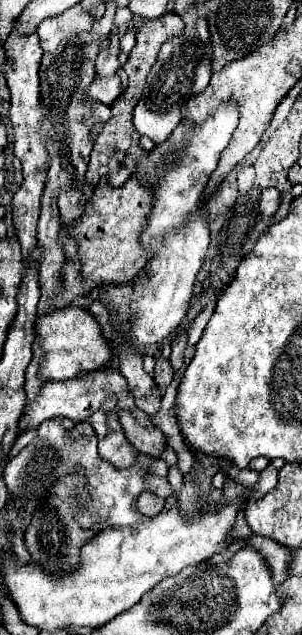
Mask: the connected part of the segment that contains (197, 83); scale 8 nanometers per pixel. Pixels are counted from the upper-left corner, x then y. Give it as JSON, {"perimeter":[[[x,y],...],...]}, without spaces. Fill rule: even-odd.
{"perimeter":[[[199,17],[193,27],[187,27],[161,47],[161,59],[151,69],[143,97],[133,113],[133,125],[139,135],[145,135],[155,143],[163,143],[171,135],[171,131],[181,123],[183,103],[207,87],[211,75],[211,55],[213,49],[205,17]]]}

